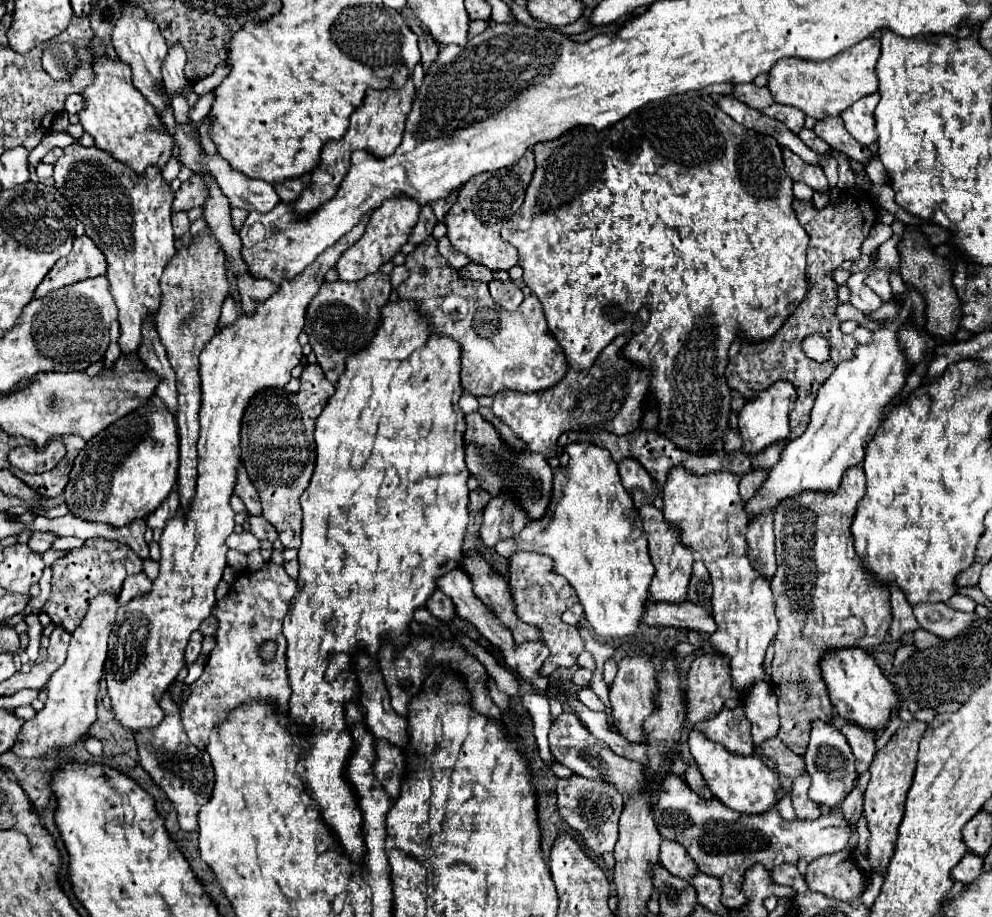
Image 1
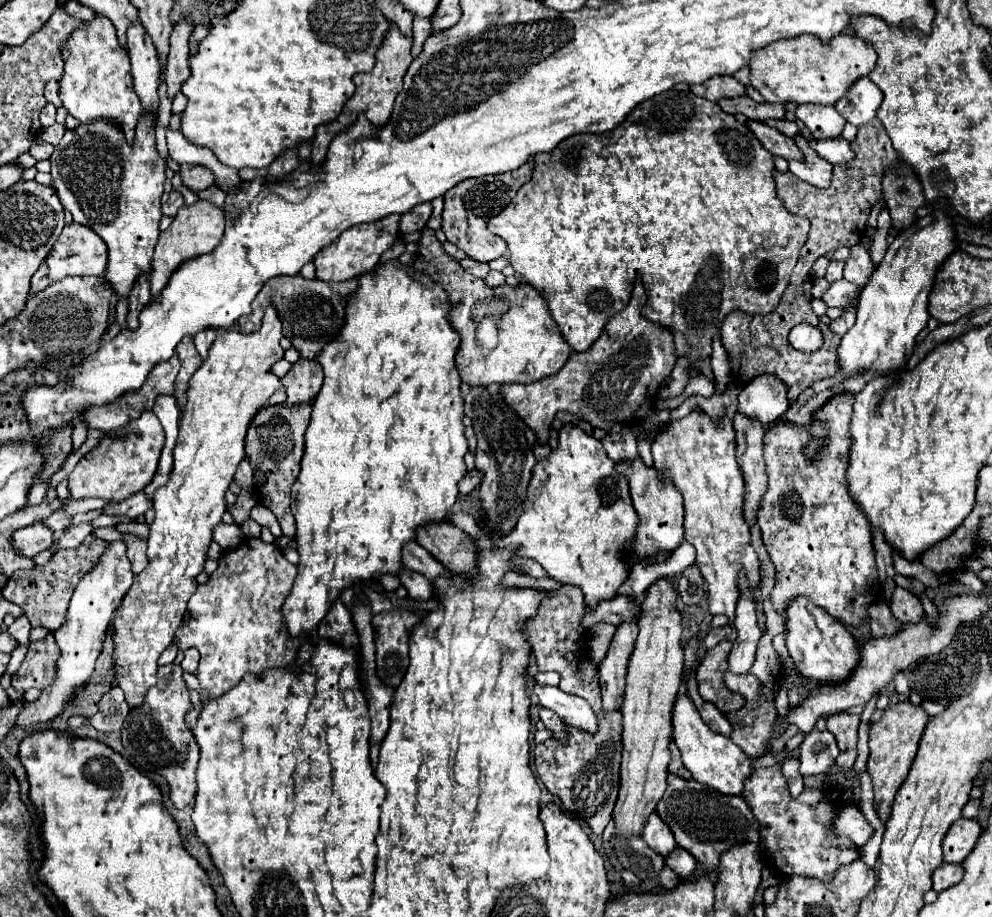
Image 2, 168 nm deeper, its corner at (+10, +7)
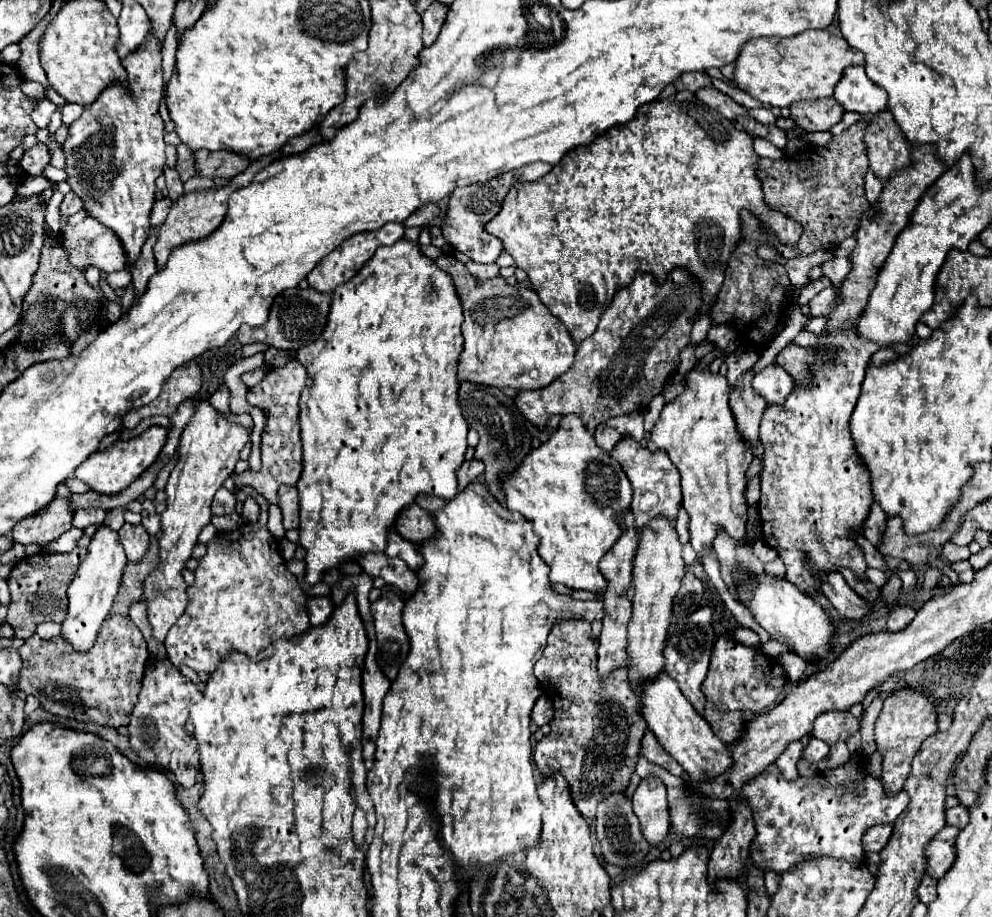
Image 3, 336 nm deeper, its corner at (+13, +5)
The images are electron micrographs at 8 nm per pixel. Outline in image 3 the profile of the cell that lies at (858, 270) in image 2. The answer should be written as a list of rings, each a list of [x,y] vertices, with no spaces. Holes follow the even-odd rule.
[[[835,256],[833,260],[827,260],[823,264],[823,274],[835,284],[835,286],[841,286],[841,282],[847,278],[851,270],[851,262],[847,256]]]

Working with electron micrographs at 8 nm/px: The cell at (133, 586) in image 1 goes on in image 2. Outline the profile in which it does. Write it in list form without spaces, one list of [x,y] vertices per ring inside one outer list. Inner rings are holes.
[[[122,534],[124,536],[124,544],[128,548],[128,558],[132,562],[132,572],[138,574],[140,570],[144,570],[148,566],[148,556],[146,556],[146,540],[136,536],[136,534]]]

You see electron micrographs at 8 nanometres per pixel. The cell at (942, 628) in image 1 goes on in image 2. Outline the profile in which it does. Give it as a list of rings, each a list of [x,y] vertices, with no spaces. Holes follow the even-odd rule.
[[[896,586],[892,598],[890,598],[890,610],[900,622],[916,622],[924,616],[922,602],[912,592]]]

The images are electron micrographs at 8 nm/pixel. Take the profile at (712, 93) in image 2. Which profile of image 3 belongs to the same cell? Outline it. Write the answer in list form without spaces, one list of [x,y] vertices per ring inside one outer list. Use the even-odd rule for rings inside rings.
[[[705,72],[701,74],[683,74],[679,80],[677,80],[677,90],[689,90],[689,92],[697,92],[701,88],[707,88],[711,86],[711,76]]]

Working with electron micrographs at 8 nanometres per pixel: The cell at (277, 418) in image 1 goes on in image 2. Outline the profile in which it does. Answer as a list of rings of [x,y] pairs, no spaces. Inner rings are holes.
[[[282,404],[278,406],[266,406],[262,408],[250,428],[248,428],[248,436],[246,436],[246,456],[250,458],[250,464],[254,470],[266,472],[266,484],[262,488],[258,488],[258,498],[260,502],[270,508],[274,512],[274,516],[278,518],[284,536],[292,538],[296,532],[296,524],[294,524],[294,516],[290,512],[290,488],[298,478],[300,472],[300,460],[302,460],[302,452],[304,452],[304,432],[310,420],[310,404],[308,408],[284,408]]]

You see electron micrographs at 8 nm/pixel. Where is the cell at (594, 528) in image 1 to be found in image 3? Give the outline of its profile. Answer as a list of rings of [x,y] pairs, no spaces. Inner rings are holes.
[[[577,414],[563,416],[557,432],[539,448],[531,450],[517,474],[505,478],[503,486],[507,508],[529,520],[533,524],[533,532],[539,536],[539,554],[551,568],[549,580],[553,584],[565,584],[575,590],[591,590],[603,594],[605,576],[599,572],[597,564],[621,536],[621,524],[617,516],[627,514],[633,490],[621,466],[609,454],[605,454],[605,450],[597,448],[593,436],[583,428],[581,418]]]

